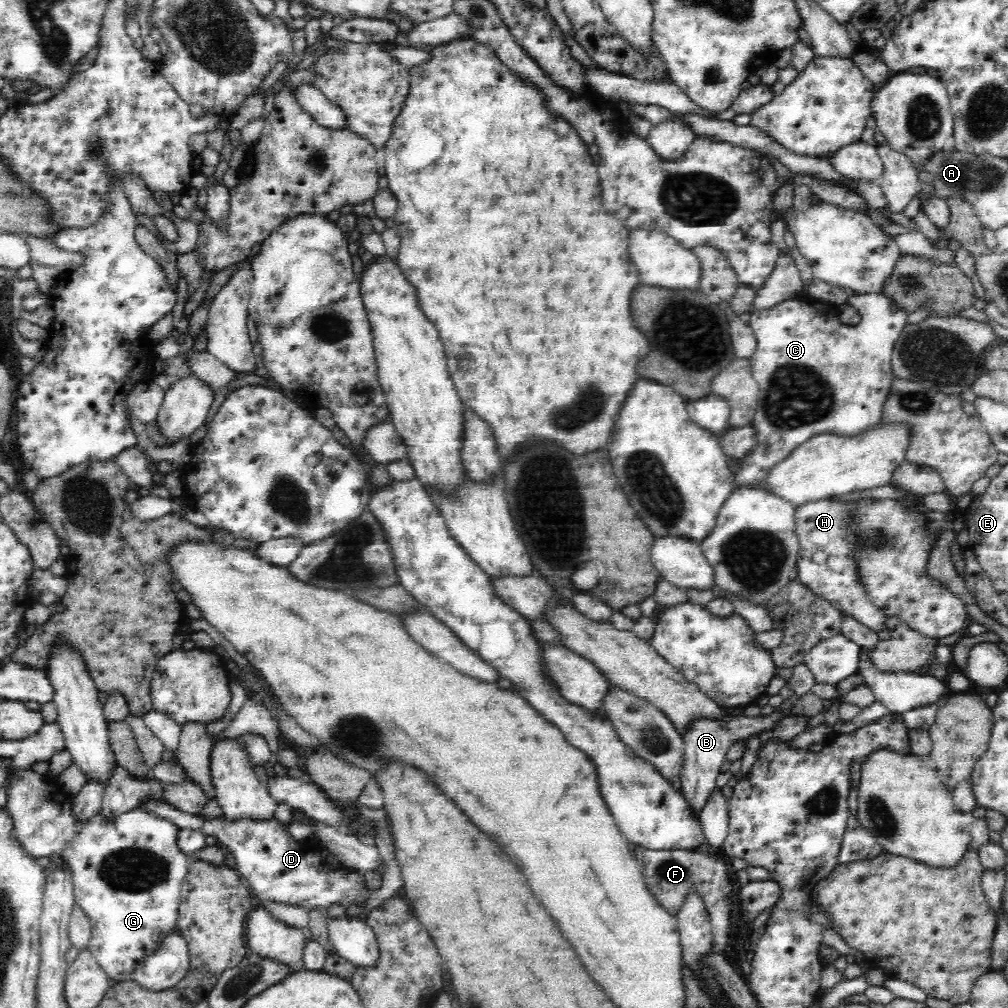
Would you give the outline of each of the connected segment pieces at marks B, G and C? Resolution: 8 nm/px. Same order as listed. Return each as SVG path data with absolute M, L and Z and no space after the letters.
M780 709L768 715L748 717L744 714L728 717L727 720L696 719L684 733L685 745L684 766L682 766L681 781L685 800L693 810L693 816L699 818L708 804L708 798L716 789L715 783L720 773L720 767L725 762L728 749L737 741L746 741L752 734L759 734L765 730L773 729L784 717L786 712Z
M16 770L16 774L7 782L8 793L8 814L13 823L12 835L15 836L17 842L21 847L34 858L44 858L47 856L49 859L54 854L57 854L66 864L69 869L72 885L74 904L78 905L86 915L88 915L91 926L91 939L89 942L89 950L92 956L96 959L96 963L100 965L102 971L112 982L124 982L132 979L133 972L143 963L143 960L159 947L160 940L164 940L164 936L168 936L174 929L176 929L177 920L179 917L179 904L181 903L181 888L183 886L184 878L188 873L188 860L191 858L189 855L182 853L176 844L176 828L172 821L162 820L158 816L153 816L152 813L146 813L136 809L124 812L124 814L116 816L114 819L108 819L99 811L94 816L89 817L86 821L80 821L74 817L74 804L73 796L68 795L63 791L60 784L46 779L45 776L40 776L34 771Z
M804 292L770 309L746 315L757 341L756 350L749 358L752 376L759 386L757 412L751 422L757 432L757 442L741 459L735 474L736 484L754 484L763 480L770 468L819 433L853 436L883 422L881 414L895 376L891 356L906 326L907 312L883 294L856 295L856 304L862 304L862 324L858 326L843 324L839 320L838 307L815 301Z

